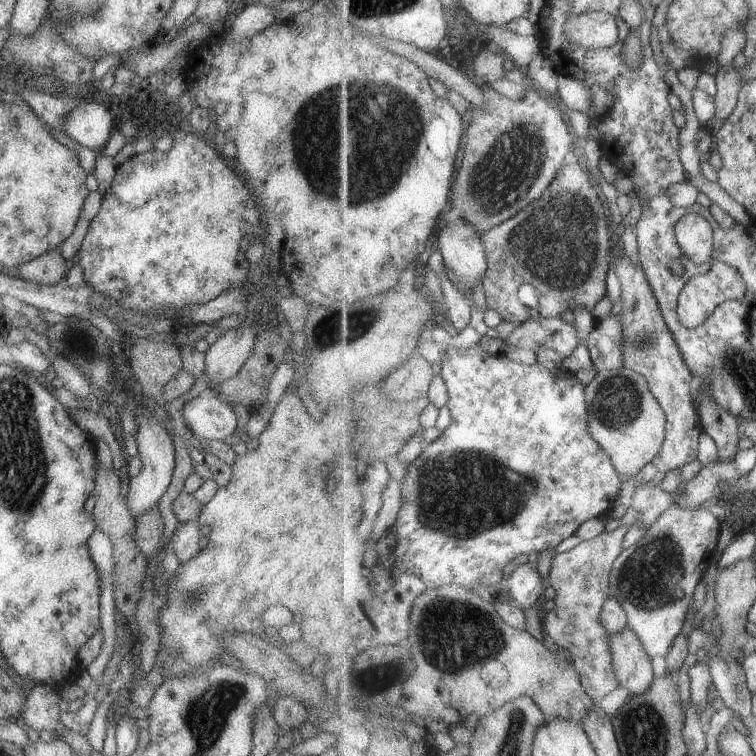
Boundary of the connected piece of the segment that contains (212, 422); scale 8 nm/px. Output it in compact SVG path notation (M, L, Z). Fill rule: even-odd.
M206 393L184 404L182 418L188 425L188 430L192 430L192 434L196 434L203 443L212 440L227 442L238 426L229 403Z

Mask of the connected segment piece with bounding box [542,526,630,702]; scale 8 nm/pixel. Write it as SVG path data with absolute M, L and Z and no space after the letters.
M622 526L615 531L604 531L568 551L557 553L550 573L550 582L557 593L556 607L544 617L544 633L557 646L569 650L586 690L597 702L620 688L612 650L612 634L604 626L603 614L608 600L614 595L611 574L615 562L625 551L624 536L630 532L629 529L630 526Z

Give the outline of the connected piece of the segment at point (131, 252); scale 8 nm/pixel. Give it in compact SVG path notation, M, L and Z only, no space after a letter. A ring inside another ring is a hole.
M187 126L177 130L172 138L172 147L167 152L154 148L152 151L143 154L136 153L133 158L118 165L112 188L103 193L101 207L90 222L87 234L80 246L80 251L72 261L80 263L84 269L85 282L92 286L96 292L114 298L124 308L130 308L130 310L140 312L140 314L150 314L150 316L162 316L170 308L172 310L180 310L180 308L186 308L186 306L192 306L192 304L206 304L209 300L226 293L228 290L244 288L251 263L246 258L246 250L250 246L248 234L258 234L258 226L260 226L260 212L258 212L258 206L254 204L256 196L224 164L224 160L220 156L220 150L205 136L196 134ZM128 287L130 292L123 292Z

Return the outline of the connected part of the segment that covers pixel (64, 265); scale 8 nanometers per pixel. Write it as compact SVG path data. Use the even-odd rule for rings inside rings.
M57 247L18 268L20 277L24 278L24 281L31 281L38 285L55 285L64 280L70 265L71 262L62 257Z

